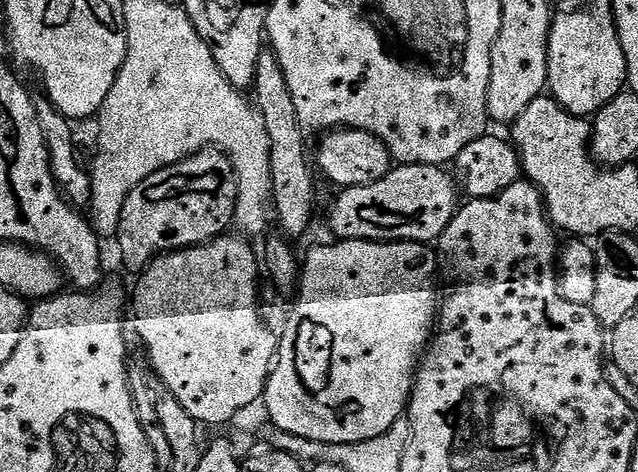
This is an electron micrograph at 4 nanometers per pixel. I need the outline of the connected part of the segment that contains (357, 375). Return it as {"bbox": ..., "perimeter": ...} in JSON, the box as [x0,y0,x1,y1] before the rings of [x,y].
{"bbox":[262,224,438,447],"perimeter":[[[367,224],[359,227],[360,234],[348,234],[345,238],[336,238],[333,242],[320,242],[317,246],[312,246],[308,250],[308,255],[303,255],[302,269],[300,272],[300,281],[298,289],[295,291],[294,299],[296,303],[292,306],[292,311],[288,314],[288,319],[284,322],[284,331],[281,329],[278,334],[278,345],[276,347],[276,361],[272,363],[272,370],[268,373],[268,384],[264,387],[262,401],[268,407],[268,414],[271,423],[275,424],[282,430],[286,430],[290,434],[294,434],[300,438],[310,438],[314,442],[326,442],[327,447],[344,446],[347,442],[365,442],[371,438],[377,438],[387,432],[398,421],[398,419],[405,417],[408,409],[408,400],[412,397],[412,384],[416,380],[416,371],[420,364],[420,359],[430,341],[430,331],[434,326],[434,319],[438,314],[438,294],[436,298],[436,278],[438,282],[438,250],[432,242],[428,239],[428,234],[424,230],[419,230],[419,225],[416,224],[393,224],[387,228],[382,226],[370,226]]]}

